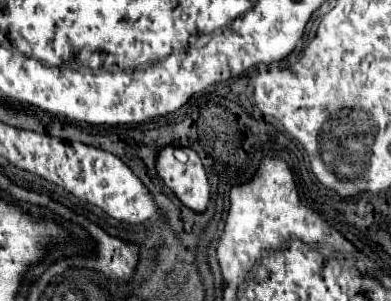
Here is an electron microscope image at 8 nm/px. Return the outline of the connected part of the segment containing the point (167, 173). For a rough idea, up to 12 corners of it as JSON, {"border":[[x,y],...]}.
{"border":[[172,147],[156,169],[174,195],[192,211],[210,203],[210,181],[196,151],[180,163]]}

